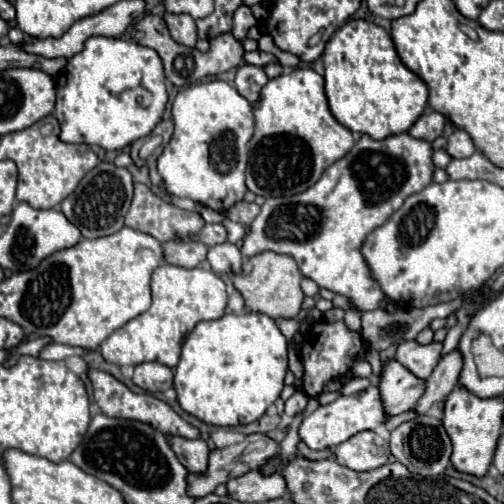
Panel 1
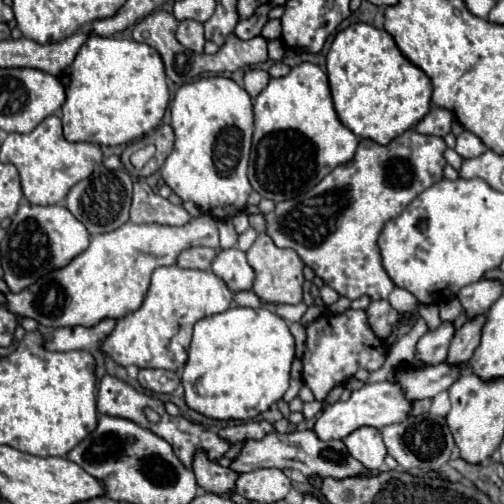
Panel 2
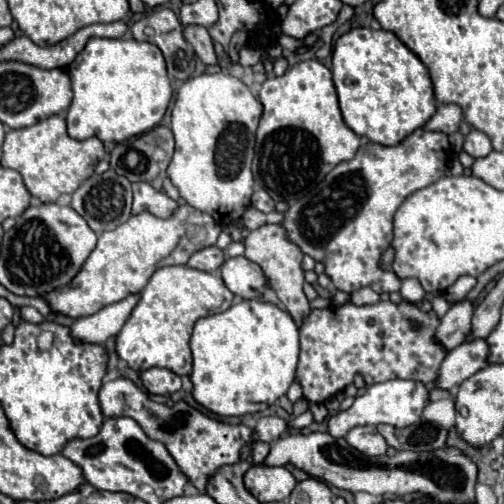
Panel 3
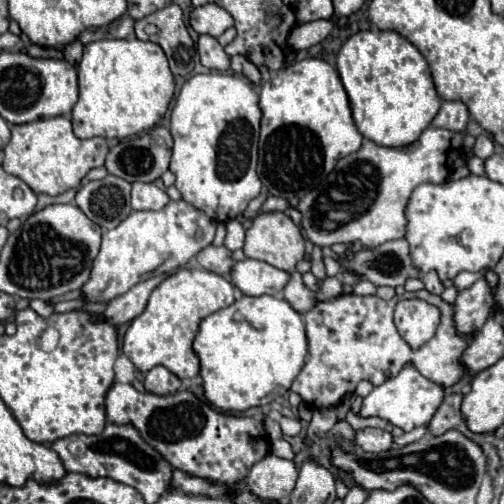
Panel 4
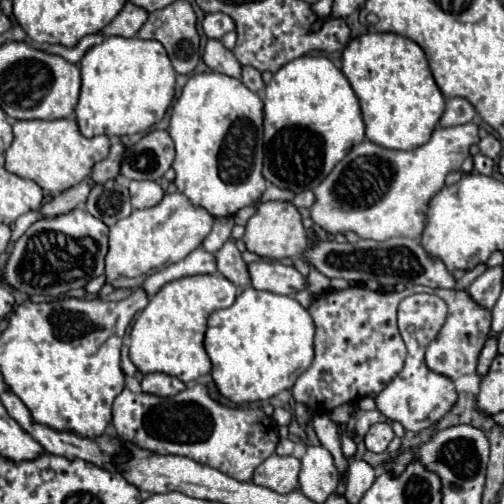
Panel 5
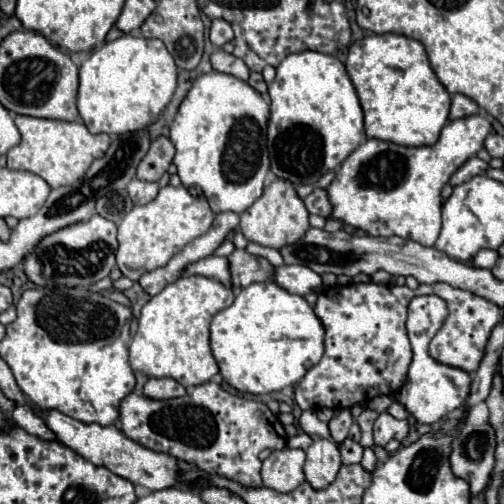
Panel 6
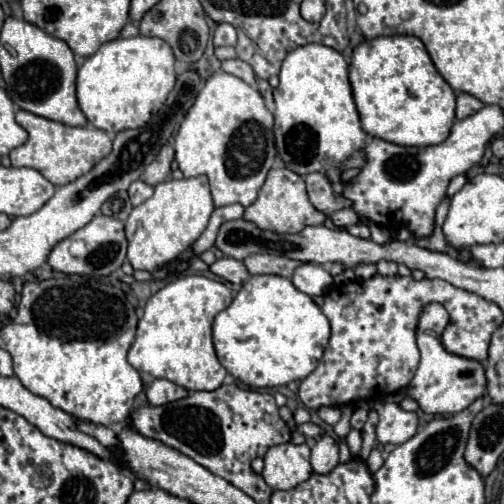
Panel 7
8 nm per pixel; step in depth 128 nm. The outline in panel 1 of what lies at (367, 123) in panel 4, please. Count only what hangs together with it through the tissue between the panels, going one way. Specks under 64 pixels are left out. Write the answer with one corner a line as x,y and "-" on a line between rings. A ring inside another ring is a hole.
352,18
338,28
324,48
326,98
334,118
350,132
368,134
374,140
408,132
426,110
428,86
408,70
396,54
390,34
374,22

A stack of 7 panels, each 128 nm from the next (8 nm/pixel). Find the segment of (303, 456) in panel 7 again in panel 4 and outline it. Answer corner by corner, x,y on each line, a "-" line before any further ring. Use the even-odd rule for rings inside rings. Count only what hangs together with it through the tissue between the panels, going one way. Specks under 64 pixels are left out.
268,454
248,472
246,484
252,494
268,502
286,502
298,478
294,462

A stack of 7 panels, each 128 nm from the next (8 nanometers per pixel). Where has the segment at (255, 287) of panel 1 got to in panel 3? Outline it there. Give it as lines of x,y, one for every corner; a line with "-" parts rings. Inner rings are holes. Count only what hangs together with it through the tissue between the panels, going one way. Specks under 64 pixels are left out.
266,224
258,230
252,230
248,234
248,238
244,240
244,244
246,244
244,256
262,268
268,288
272,288
276,292
278,300
288,308
290,316
300,326
304,320
304,292
302,292
302,284
304,284
302,256
304,254
300,252
300,248
296,248
296,244
292,244
284,236
284,228
280,228
280,224

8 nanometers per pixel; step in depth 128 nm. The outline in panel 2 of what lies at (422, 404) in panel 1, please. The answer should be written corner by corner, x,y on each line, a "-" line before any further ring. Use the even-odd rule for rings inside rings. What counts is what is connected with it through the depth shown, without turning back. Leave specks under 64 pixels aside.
478,316
466,322
460,330
456,330
448,350
448,358
446,358
450,366
468,364
468,360
472,358
472,352
476,350
476,344
480,342
480,324
484,324
484,316

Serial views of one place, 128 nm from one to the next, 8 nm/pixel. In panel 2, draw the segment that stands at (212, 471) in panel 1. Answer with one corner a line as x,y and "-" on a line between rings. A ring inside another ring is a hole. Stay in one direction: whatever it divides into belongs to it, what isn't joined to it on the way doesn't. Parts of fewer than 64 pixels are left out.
312,430
294,432
294,434
270,432
262,440
246,440
244,446
240,448
240,452
236,454
236,458
232,460
230,468
238,474
244,474
244,472
250,472
256,468
278,468
278,470
292,468
292,470
300,470
310,480
322,480
324,476
344,478
344,476
356,476
356,474
366,472
358,460
348,456
348,450
344,448
342,440
322,442
316,438
316,434

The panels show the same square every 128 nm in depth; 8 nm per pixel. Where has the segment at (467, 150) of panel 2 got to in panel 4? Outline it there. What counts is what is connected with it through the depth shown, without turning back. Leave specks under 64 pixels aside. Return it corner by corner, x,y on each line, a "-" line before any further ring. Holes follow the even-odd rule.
478,136
476,142
474,142
474,148
472,148
472,150
474,150
474,156
486,160
488,156
494,154
494,142
492,142
490,136

